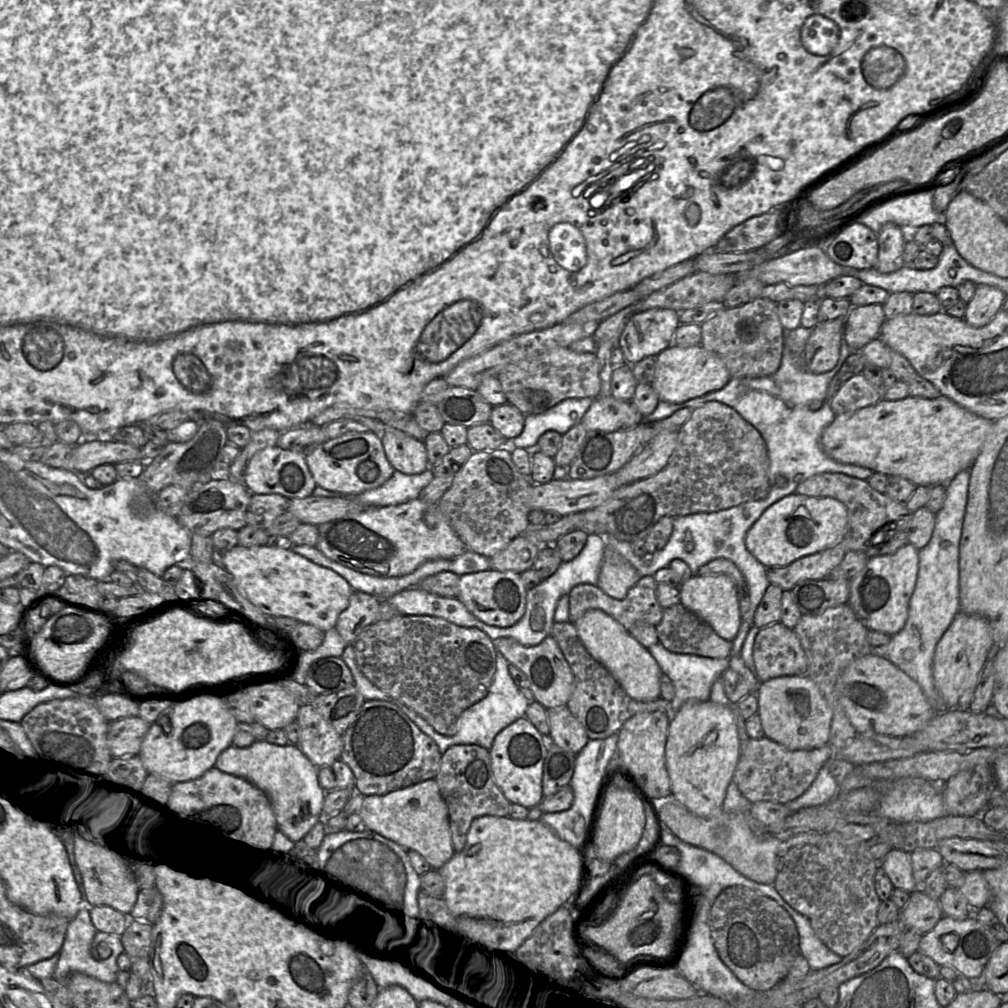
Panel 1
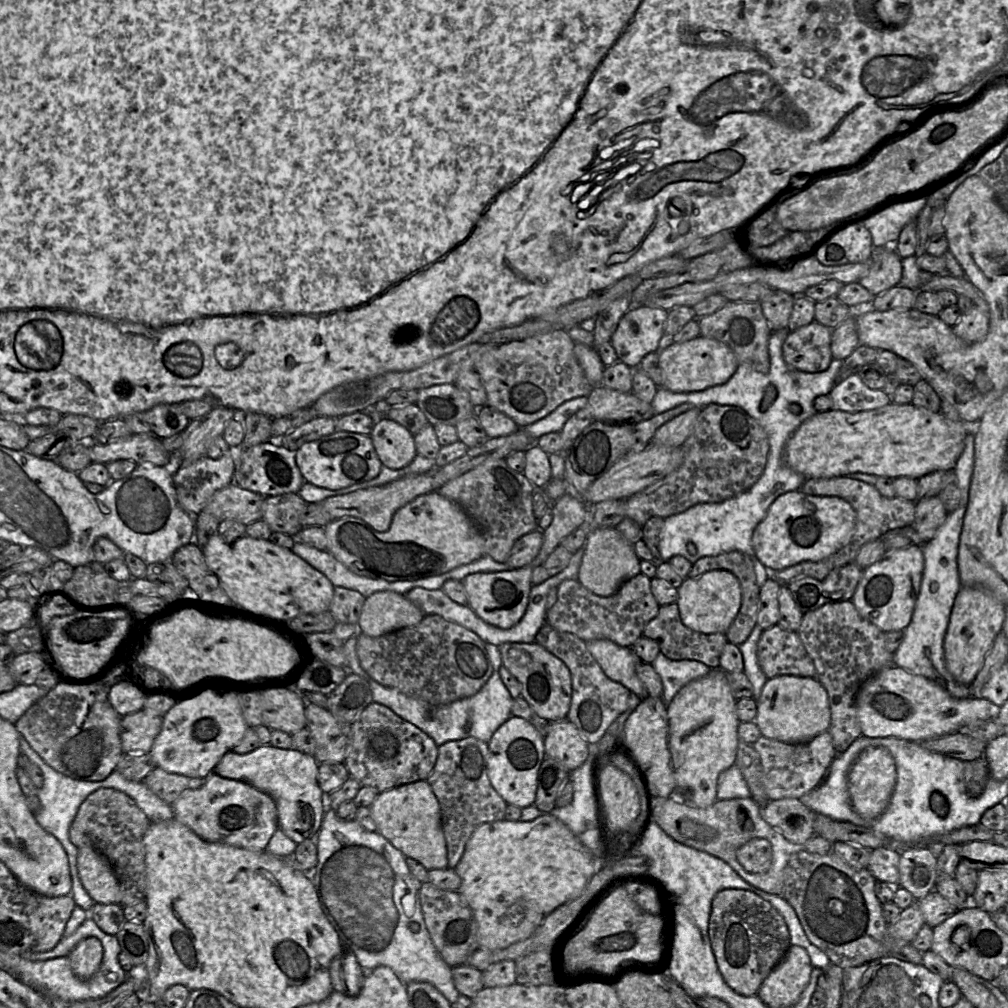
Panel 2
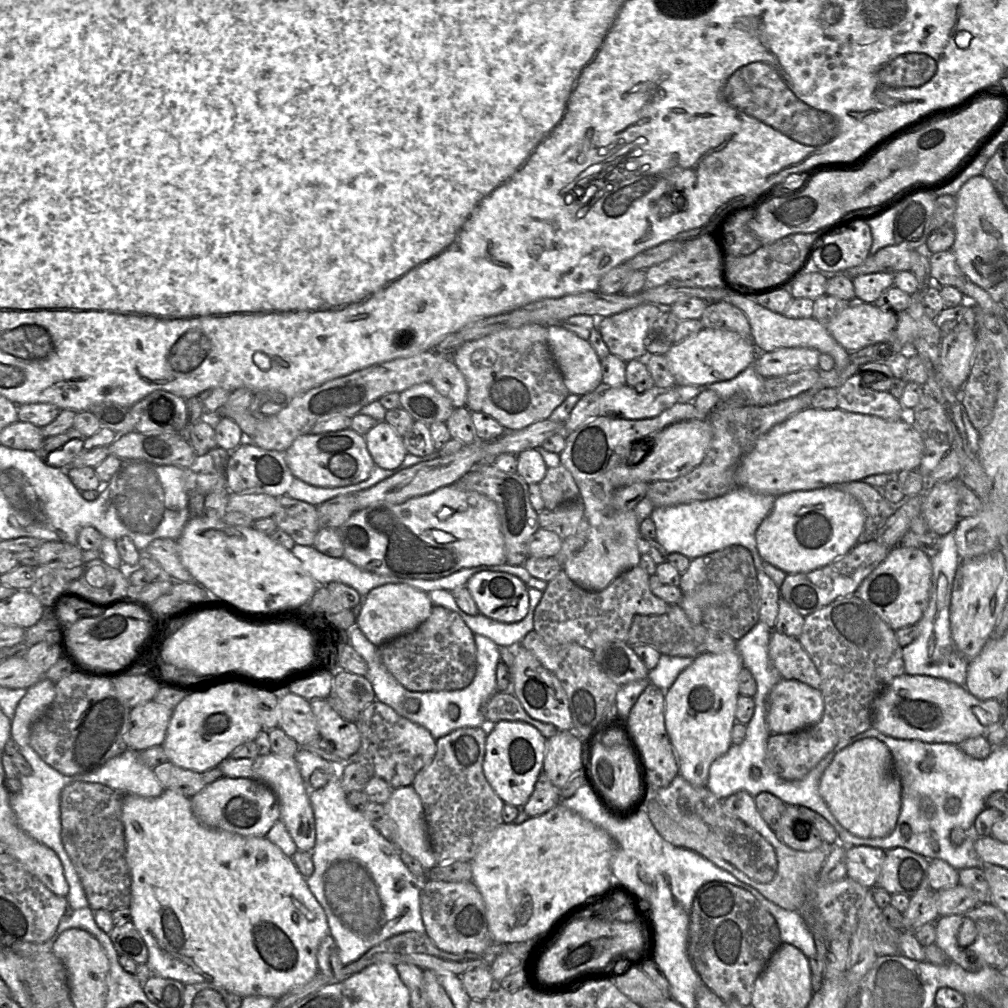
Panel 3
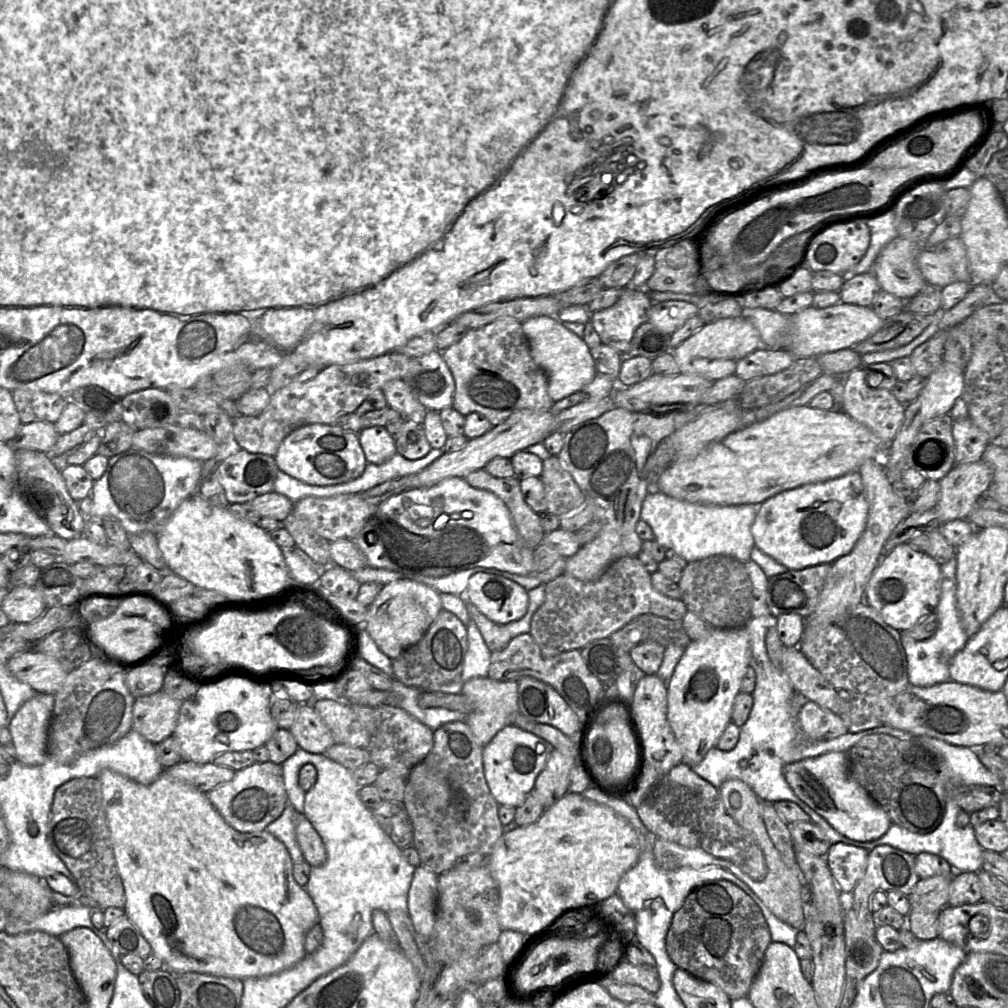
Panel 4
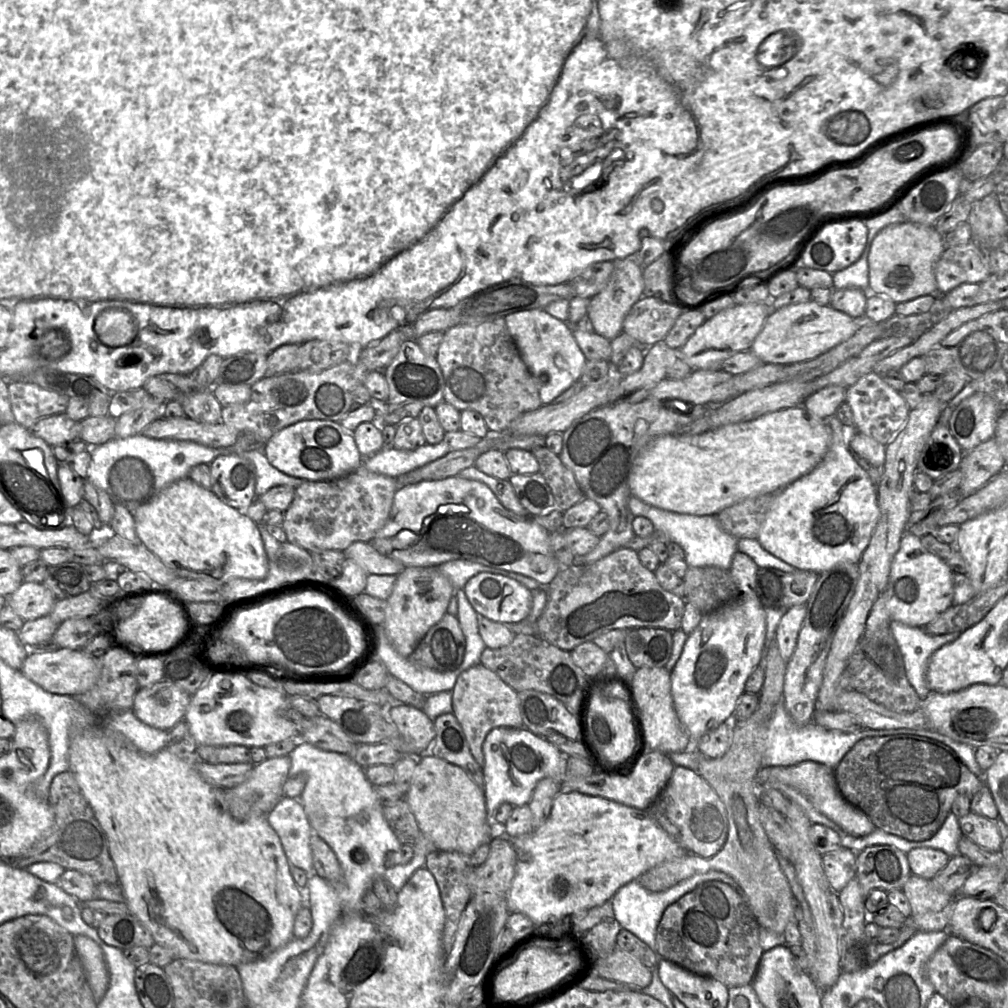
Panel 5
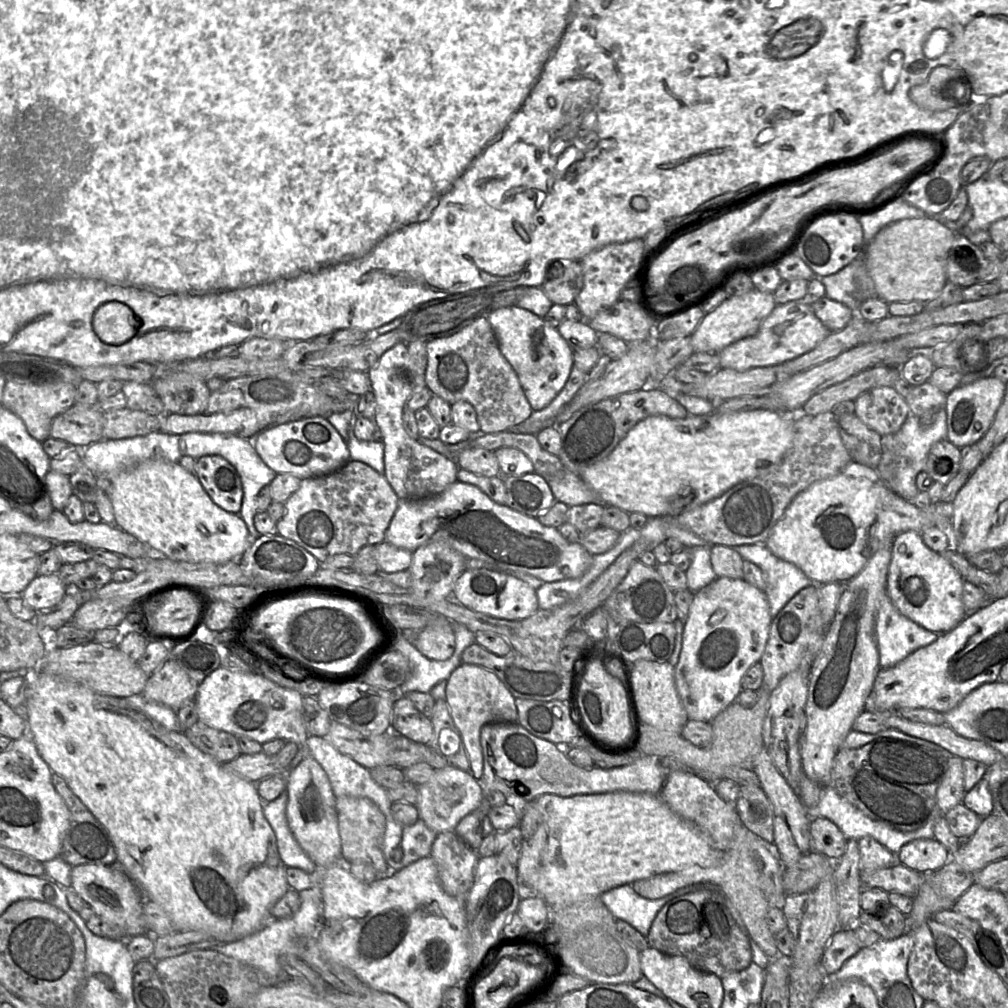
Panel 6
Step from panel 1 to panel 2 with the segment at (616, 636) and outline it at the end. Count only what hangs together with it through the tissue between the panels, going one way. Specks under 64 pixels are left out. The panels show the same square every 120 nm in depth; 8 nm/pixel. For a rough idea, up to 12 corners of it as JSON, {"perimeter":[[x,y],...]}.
{"perimeter":[[606,639],[586,647],[609,679],[640,698],[649,696],[636,674],[632,648]]}

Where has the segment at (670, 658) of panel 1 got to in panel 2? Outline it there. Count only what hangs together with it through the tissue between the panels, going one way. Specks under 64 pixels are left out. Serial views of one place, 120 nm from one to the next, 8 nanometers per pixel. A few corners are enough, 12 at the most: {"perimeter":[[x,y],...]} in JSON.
{"perimeter":[[661,652],[651,665],[666,705],[687,683],[712,669]]}

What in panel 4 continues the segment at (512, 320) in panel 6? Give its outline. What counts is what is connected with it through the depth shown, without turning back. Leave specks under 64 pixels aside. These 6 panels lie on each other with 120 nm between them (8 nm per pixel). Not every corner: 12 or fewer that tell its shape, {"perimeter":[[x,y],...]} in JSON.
{"perimeter":[[556,317],[521,324],[553,402],[597,371],[590,348]]}

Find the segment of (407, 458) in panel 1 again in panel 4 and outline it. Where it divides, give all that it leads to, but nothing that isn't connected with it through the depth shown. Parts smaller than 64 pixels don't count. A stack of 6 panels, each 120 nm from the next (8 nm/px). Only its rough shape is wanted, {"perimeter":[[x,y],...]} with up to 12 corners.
{"perimeter":[[384,426],[362,428],[359,442],[368,463],[397,453]]}

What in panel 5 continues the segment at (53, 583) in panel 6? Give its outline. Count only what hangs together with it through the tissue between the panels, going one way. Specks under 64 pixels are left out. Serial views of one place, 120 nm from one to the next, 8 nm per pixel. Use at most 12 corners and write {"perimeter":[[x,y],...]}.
{"perimeter":[[23,582],[7,604],[25,621],[49,615],[56,599],[43,583]]}

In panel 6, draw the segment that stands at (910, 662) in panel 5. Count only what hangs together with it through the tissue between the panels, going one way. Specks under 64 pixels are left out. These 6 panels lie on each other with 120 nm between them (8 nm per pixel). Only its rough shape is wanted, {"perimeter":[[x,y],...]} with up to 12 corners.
{"perimeter":[[887,593],[875,634],[881,668],[939,637],[901,614]]}

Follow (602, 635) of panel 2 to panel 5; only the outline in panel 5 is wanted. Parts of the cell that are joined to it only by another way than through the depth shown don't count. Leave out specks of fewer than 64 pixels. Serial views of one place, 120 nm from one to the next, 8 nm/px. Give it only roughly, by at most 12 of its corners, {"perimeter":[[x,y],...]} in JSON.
{"perimeter":[[637,551],[571,565],[537,636],[571,652],[614,629],[681,629],[685,600]]}

